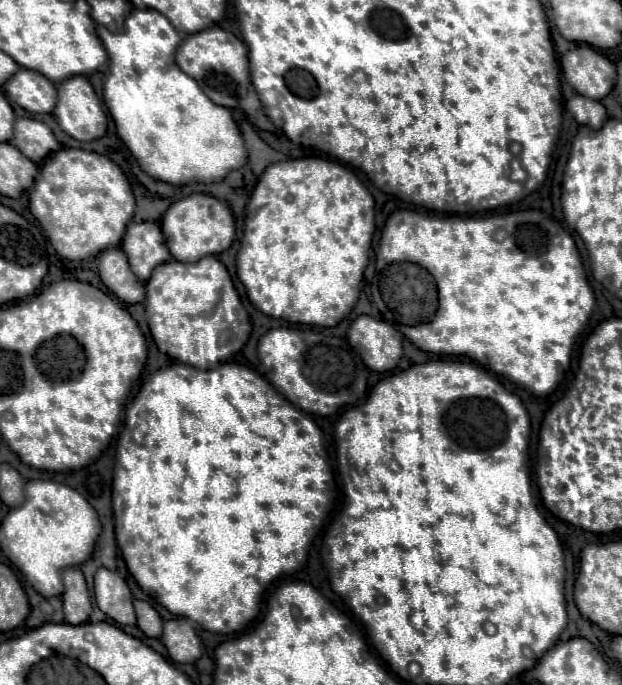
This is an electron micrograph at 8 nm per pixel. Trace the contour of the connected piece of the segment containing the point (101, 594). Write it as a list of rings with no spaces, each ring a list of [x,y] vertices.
[[[98,569],[94,575],[94,595],[96,595],[98,607],[116,623],[120,625],[136,623],[132,593],[126,581],[118,573],[110,569]]]

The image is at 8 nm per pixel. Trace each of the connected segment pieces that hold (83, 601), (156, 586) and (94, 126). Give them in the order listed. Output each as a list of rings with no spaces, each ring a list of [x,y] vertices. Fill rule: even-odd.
[[[78,567],[62,569],[62,581],[66,587],[62,593],[66,623],[72,623],[72,625],[86,623],[92,611],[92,601],[84,581],[84,573]]]
[[[235,362],[222,363],[210,371],[184,363],[172,363],[158,369],[142,383],[136,399],[126,409],[116,457],[118,465],[112,481],[112,508],[116,521],[116,541],[122,549],[128,571],[134,575],[138,585],[170,613],[194,619],[206,631],[214,633],[240,631],[258,615],[264,586],[283,573],[296,571],[296,567],[304,561],[304,553],[309,550],[310,542],[320,530],[333,500],[331,489],[335,484],[326,463],[327,453],[320,428],[304,411],[286,401],[264,377],[250,367]]]
[[[74,75],[60,83],[54,117],[60,129],[78,141],[100,139],[108,125],[90,81],[82,75]]]

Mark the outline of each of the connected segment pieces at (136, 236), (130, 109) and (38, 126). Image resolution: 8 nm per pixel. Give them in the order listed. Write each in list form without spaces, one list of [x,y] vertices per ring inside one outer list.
[[[132,221],[122,239],[122,249],[128,255],[130,267],[134,273],[138,273],[138,277],[142,277],[142,281],[148,281],[156,265],[170,259],[166,239],[160,231],[160,225],[154,221]]]
[[[134,9],[126,17],[124,33],[110,33],[108,27],[98,25],[98,37],[108,51],[108,75],[104,83],[104,103],[116,123],[116,131],[140,167],[154,179],[180,185],[190,181],[222,181],[230,171],[240,169],[246,163],[246,149],[232,113],[226,107],[212,103],[198,83],[180,71],[174,63],[180,35],[172,23],[154,9]]]
[[[20,117],[14,123],[14,139],[12,143],[34,163],[42,163],[50,153],[60,149],[58,139],[54,137],[52,129],[32,117]]]

